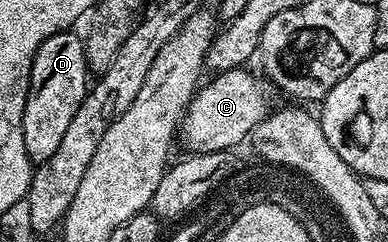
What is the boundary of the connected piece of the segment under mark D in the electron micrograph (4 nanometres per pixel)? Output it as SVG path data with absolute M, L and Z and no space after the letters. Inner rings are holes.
M71 29L59 31L46 39L33 57L29 93L23 114L23 136L25 153L35 165L49 161L49 157L57 153L69 124L77 114L77 105L81 105L89 90L89 72L83 48L85 39L82 34L75 33Z

